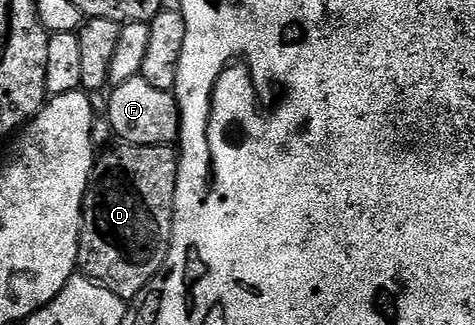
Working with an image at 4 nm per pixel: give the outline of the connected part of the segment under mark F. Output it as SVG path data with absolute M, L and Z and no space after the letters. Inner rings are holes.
M138 75L114 87L109 93L109 124L118 136L118 141L139 146L173 146L178 143L181 135L181 108L172 92L158 90Z

